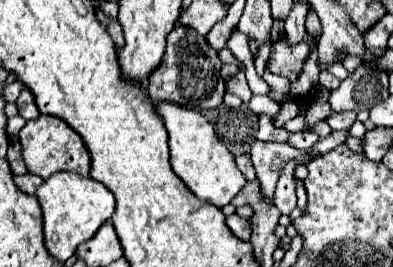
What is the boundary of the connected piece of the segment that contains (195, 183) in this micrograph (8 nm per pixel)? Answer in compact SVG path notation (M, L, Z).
M159 103L157 113L165 123L169 133L169 151L171 151L171 167L175 175L193 191L199 199L223 207L231 203L231 199L243 189L245 177L235 165L235 157L229 149L217 139L213 125L195 109L185 109L175 103Z

